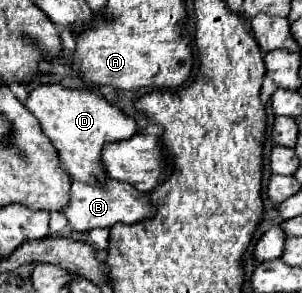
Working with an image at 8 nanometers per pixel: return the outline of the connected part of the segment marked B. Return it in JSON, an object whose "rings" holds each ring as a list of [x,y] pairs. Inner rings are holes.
{"rings":[[[107,178],[105,186],[99,182],[93,186],[83,182],[73,182],[71,200],[69,206],[63,210],[63,214],[69,218],[71,228],[79,232],[89,232],[93,228],[111,228],[117,222],[135,224],[135,220],[149,220],[151,216],[155,216],[155,206],[151,206],[149,194],[135,190],[131,184]]]}

